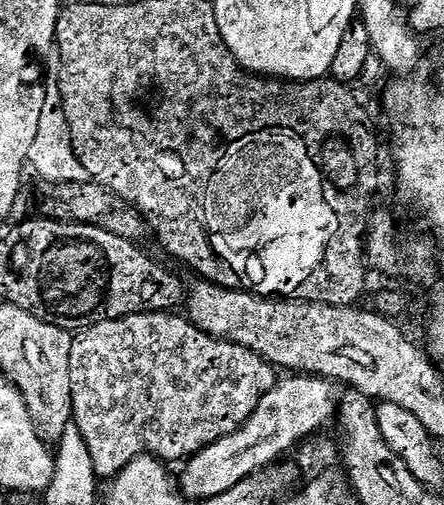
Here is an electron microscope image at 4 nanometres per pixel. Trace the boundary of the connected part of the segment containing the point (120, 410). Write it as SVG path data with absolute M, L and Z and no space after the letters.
M150 311L144 315L128 315L122 319L112 319L97 323L94 327L86 327L73 340L71 349L71 397L73 398L73 422L83 433L87 441L87 449L91 449L91 461L95 465L98 476L114 477L140 455L151 455L162 461L169 459L188 460L197 455L205 447L227 437L241 429L246 421L252 417L253 411L260 403L260 399L279 382L278 372L272 363L256 355L251 348L238 343L228 343L225 339L217 339L213 335L200 331L188 318L177 313L164 311Z

